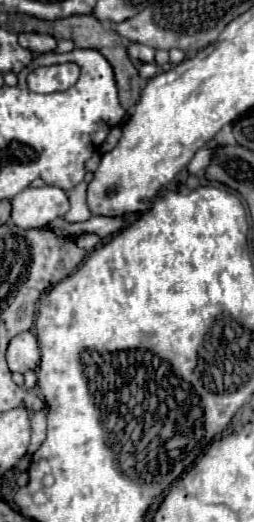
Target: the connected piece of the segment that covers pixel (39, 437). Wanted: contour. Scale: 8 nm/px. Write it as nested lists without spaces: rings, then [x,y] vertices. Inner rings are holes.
[[[47,409],[37,411],[31,415],[31,441],[29,441],[29,453],[35,453],[43,439],[45,439],[45,429],[47,429]]]

